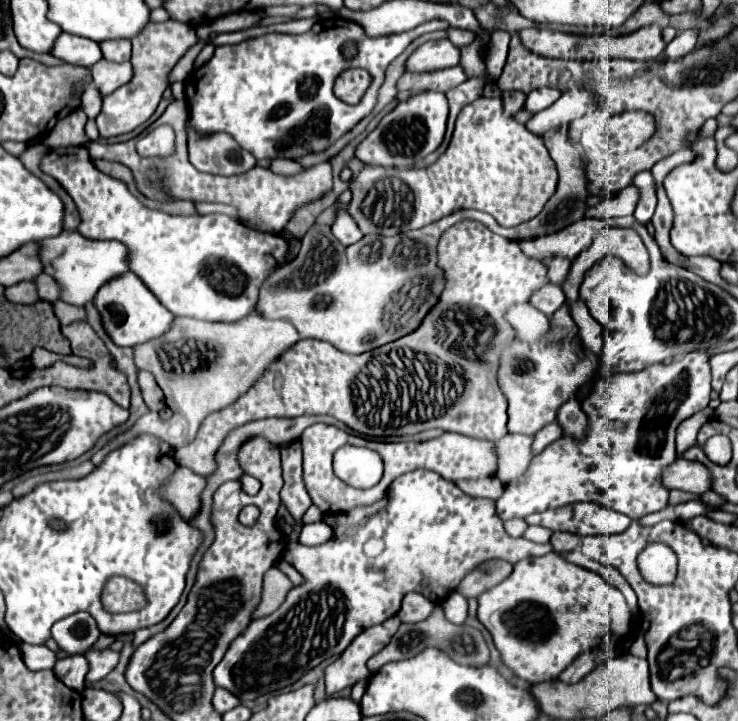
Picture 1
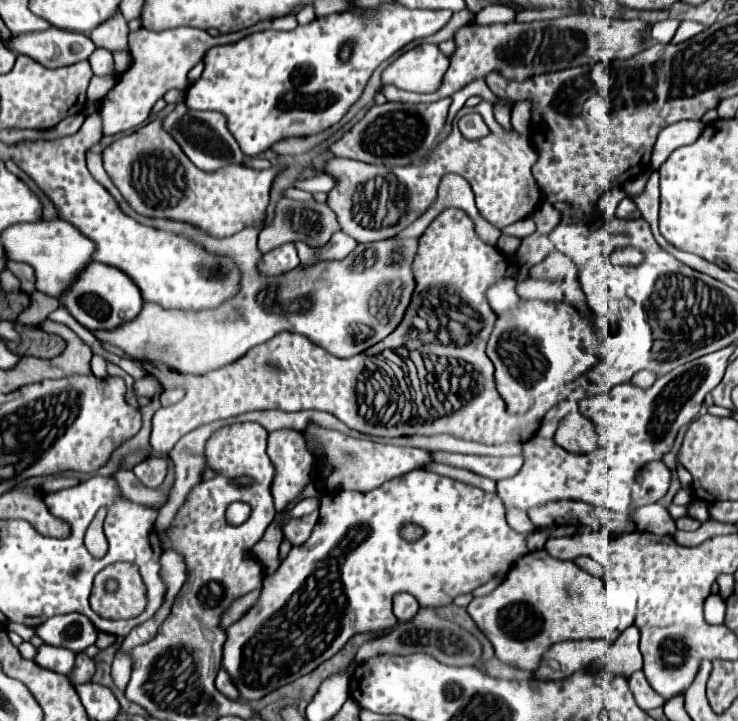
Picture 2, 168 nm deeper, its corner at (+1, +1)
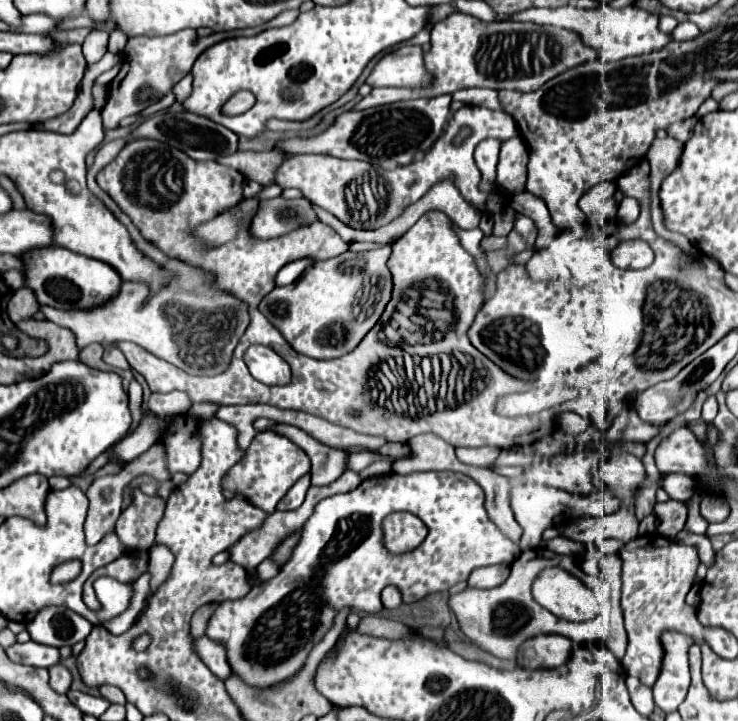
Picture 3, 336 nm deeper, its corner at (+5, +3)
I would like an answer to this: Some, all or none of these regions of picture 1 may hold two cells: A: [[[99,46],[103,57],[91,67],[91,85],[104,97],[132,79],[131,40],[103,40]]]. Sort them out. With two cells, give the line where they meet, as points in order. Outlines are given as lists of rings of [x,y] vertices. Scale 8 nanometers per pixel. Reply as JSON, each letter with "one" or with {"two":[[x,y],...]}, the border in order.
{"A":{"two":[[102,57],[116,62],[130,61]]}}

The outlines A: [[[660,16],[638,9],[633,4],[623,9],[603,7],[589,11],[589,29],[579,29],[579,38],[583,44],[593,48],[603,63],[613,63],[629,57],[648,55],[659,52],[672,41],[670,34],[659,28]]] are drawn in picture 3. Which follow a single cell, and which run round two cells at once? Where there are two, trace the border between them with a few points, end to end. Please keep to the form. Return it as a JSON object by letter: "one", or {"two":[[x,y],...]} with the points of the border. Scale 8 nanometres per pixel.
{"A":"one"}

